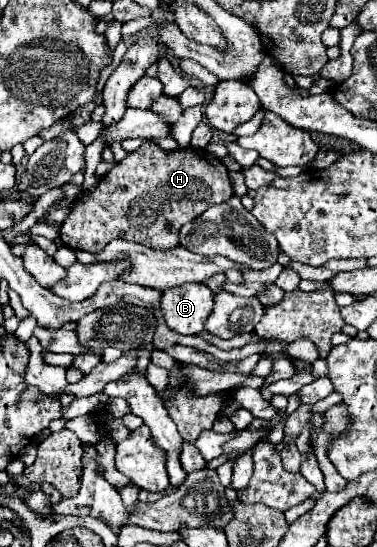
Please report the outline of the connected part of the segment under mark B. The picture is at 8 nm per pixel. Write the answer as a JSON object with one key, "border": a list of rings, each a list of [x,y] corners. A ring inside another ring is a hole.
{"border":[[[181,284],[161,296],[163,318],[177,334],[199,334],[211,308],[213,292],[205,284]]]}

